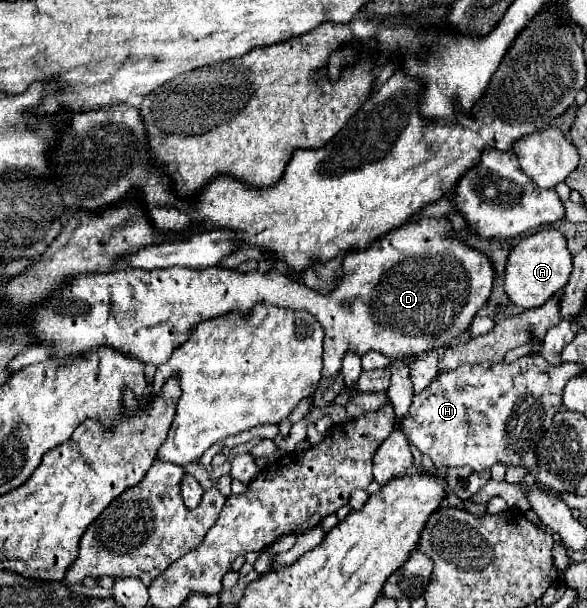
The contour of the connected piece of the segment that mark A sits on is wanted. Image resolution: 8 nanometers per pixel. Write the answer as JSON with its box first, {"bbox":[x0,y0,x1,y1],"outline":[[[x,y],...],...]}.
{"bbox":[505,228,571,308],"outline":[[[545,228],[531,236],[525,236],[509,254],[505,268],[505,292],[513,300],[513,304],[521,308],[539,308],[553,294],[565,288],[571,276],[571,252],[567,248],[567,240],[559,230]]]}

